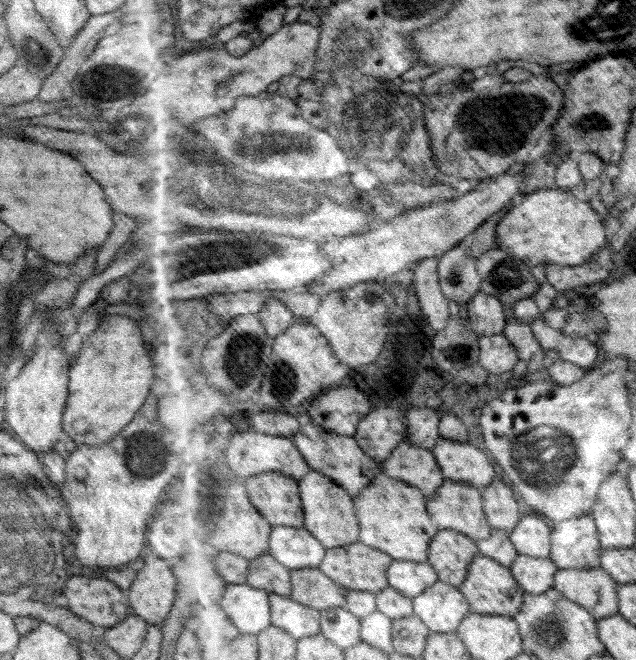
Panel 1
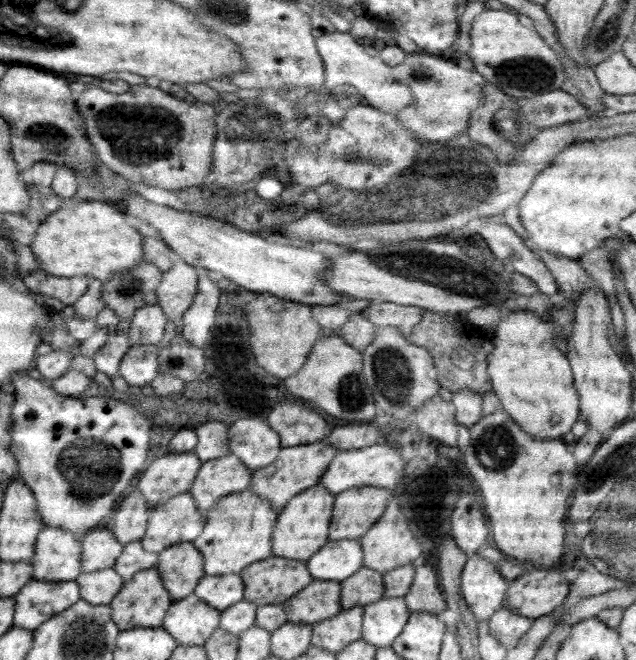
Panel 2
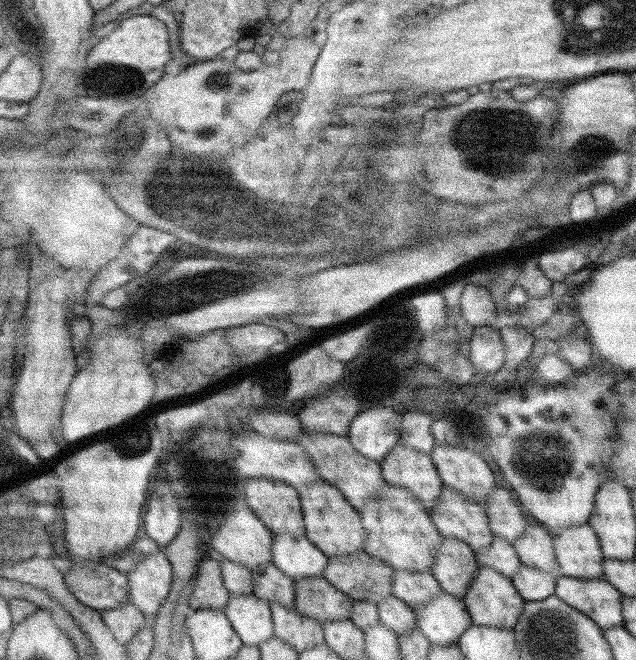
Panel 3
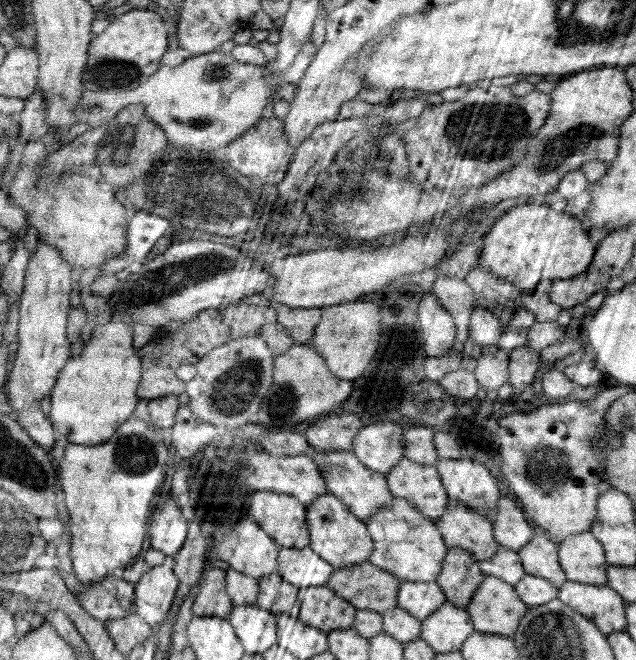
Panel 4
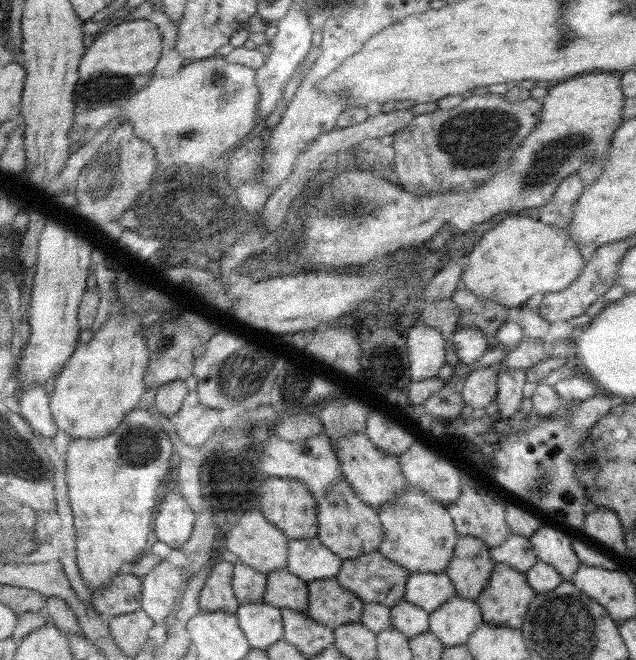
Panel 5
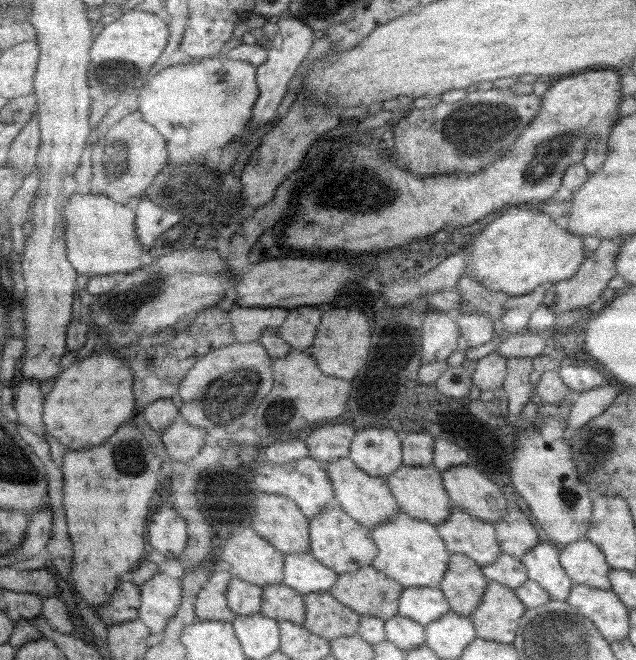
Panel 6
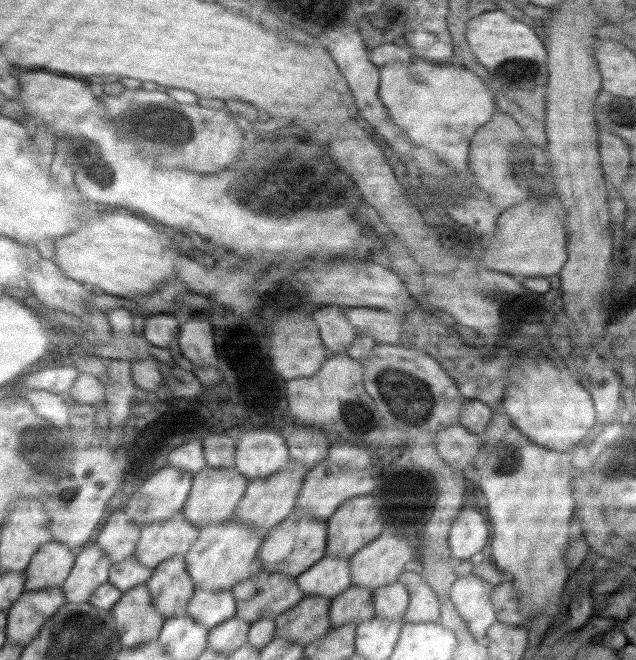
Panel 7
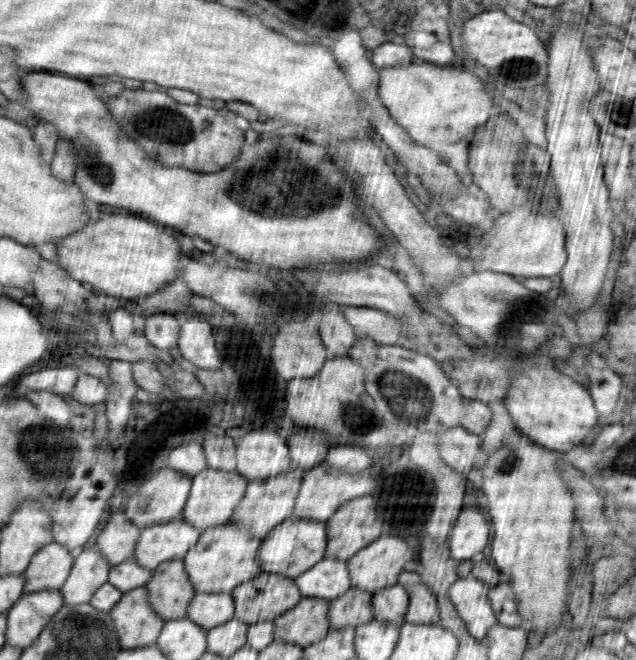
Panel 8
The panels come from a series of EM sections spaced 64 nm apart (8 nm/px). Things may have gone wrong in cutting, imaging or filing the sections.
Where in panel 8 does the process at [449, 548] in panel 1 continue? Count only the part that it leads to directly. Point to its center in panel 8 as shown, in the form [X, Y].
[168, 591]

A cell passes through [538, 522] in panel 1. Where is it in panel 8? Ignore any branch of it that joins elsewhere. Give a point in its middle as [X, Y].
[87, 573]

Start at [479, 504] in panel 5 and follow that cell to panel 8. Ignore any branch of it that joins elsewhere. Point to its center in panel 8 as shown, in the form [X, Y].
[156, 544]

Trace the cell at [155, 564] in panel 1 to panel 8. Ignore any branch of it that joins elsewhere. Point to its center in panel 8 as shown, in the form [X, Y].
[467, 596]

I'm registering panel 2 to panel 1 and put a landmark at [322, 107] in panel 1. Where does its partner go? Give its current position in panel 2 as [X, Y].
[311, 117]

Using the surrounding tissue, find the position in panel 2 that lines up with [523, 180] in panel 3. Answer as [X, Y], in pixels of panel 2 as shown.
[119, 164]

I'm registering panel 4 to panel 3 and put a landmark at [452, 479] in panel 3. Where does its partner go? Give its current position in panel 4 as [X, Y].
[456, 488]

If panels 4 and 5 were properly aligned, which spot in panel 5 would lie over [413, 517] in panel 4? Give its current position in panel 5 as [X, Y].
[423, 500]

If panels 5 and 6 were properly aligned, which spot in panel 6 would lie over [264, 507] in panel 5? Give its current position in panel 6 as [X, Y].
[256, 520]

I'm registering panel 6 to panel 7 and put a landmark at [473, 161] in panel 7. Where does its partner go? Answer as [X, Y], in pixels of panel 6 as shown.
[162, 161]

